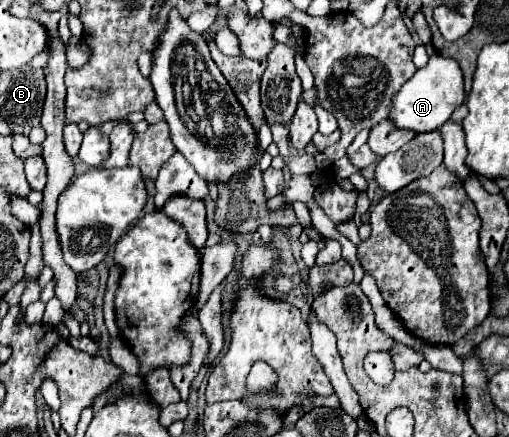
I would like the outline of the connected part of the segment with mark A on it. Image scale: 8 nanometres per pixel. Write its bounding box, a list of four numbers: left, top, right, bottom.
[389,54,465,132]

